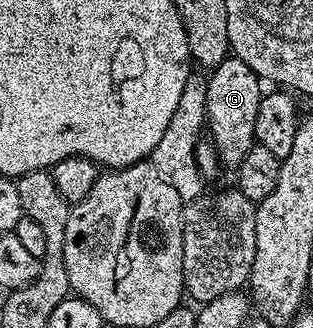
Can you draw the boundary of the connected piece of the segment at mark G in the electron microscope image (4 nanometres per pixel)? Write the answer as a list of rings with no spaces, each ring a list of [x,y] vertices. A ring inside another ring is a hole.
[[[229,55],[217,69],[206,77],[206,133],[216,149],[219,164],[235,167],[246,159],[246,151],[256,144],[254,119],[258,115],[258,103],[262,96],[262,82],[242,59]],[[261,88],[261,89],[260,89]],[[210,136],[212,137],[210,137]]]

